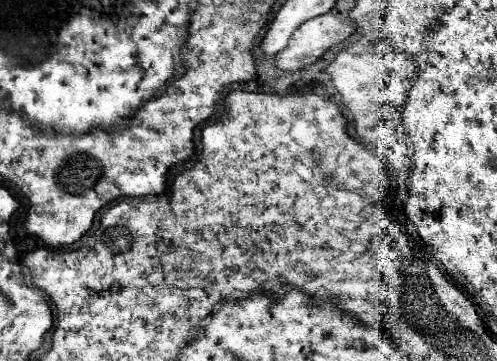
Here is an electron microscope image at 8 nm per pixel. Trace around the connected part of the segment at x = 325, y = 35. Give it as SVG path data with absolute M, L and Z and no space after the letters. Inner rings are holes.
M334 13L310 19L294 31L290 45L276 55L276 65L284 71L304 69L312 65L324 51L344 41L352 33L354 33L354 23Z

